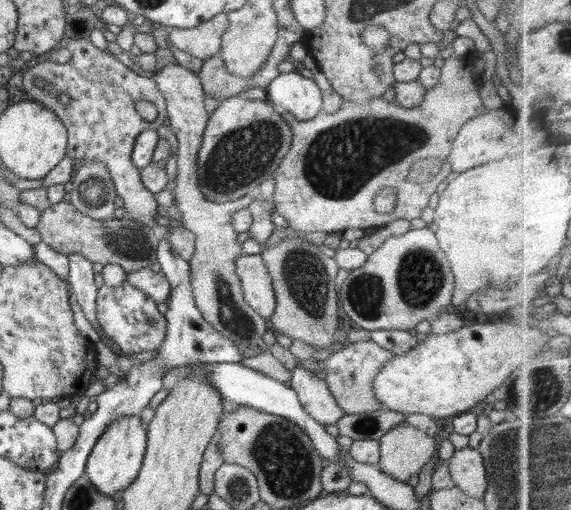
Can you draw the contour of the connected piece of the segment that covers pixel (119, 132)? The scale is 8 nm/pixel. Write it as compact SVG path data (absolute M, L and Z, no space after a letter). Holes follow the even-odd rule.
M70 38L67 49L72 54L67 63L54 63L44 58L37 65L23 73L22 86L27 96L41 103L54 112L68 132L66 155L71 159L103 162L110 172L114 189L123 199L124 218L137 221L159 233L160 227L155 216L162 209L155 200L155 195L143 186L140 170L131 160L135 139L145 130L157 131L166 118L166 100L153 77L135 73L109 51L97 49L87 38ZM36 78L44 78L50 88L64 92L71 97L71 102L61 104L57 97L42 91L36 85ZM140 100L149 100L155 104L158 115L155 121L146 121L137 113L135 104Z

